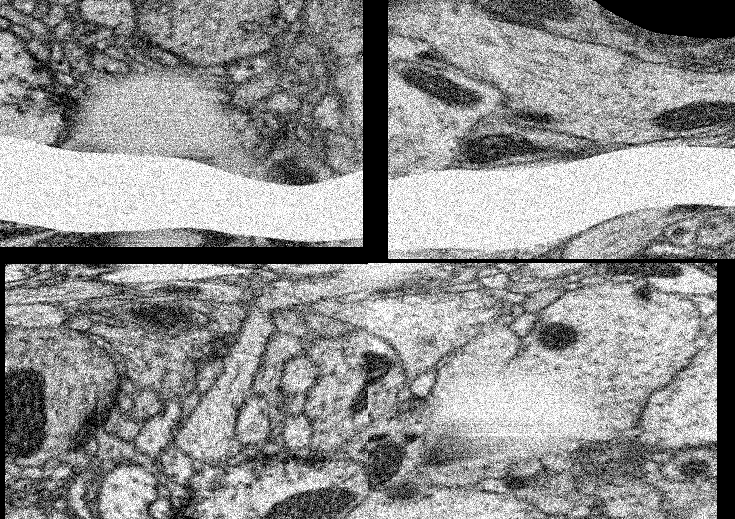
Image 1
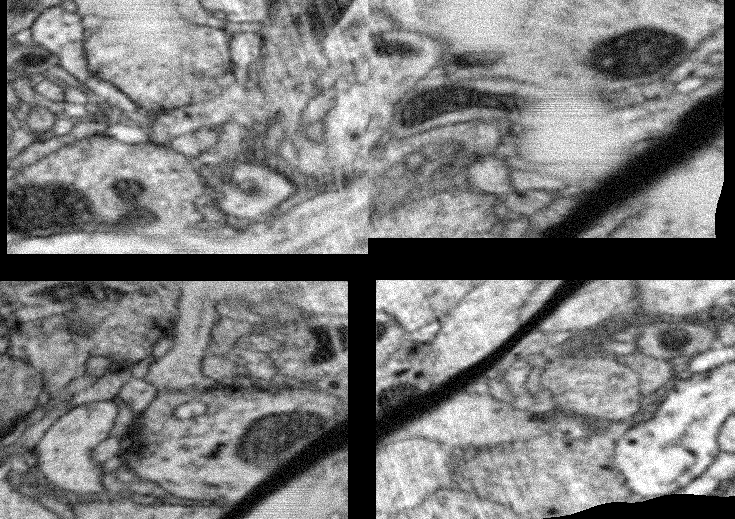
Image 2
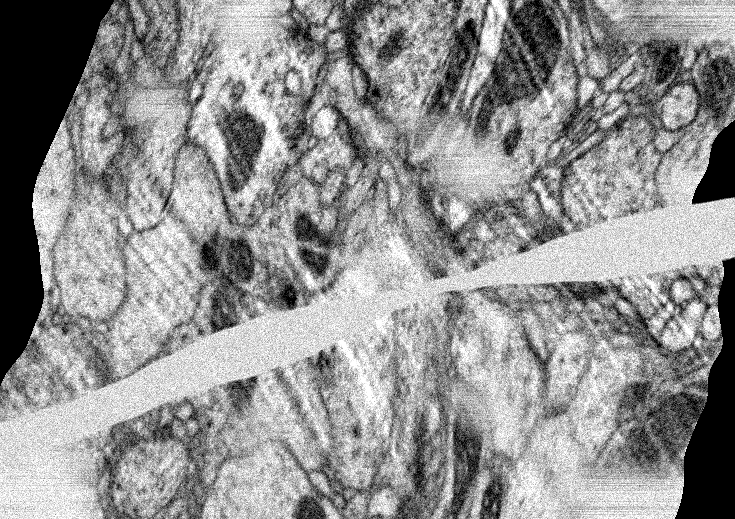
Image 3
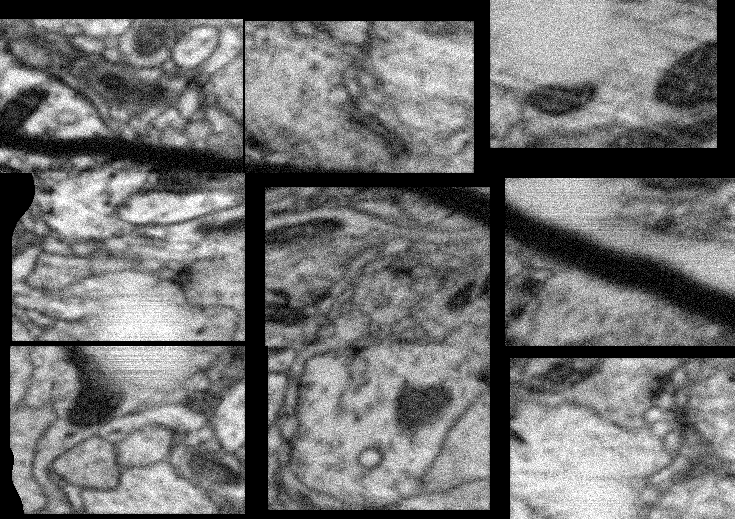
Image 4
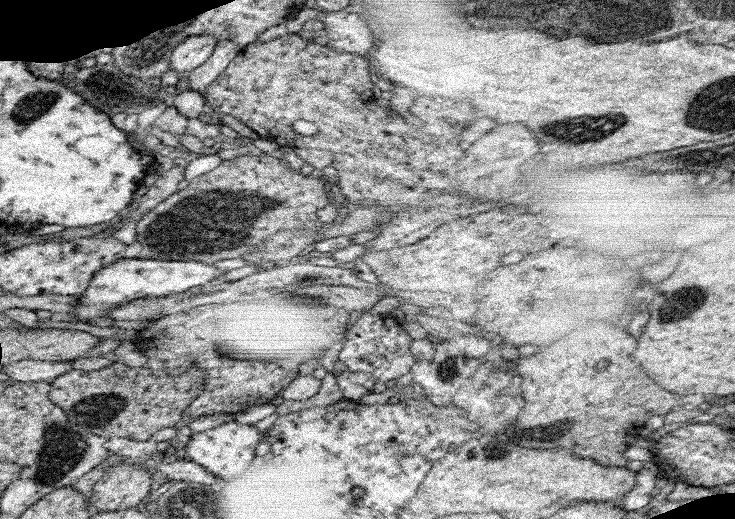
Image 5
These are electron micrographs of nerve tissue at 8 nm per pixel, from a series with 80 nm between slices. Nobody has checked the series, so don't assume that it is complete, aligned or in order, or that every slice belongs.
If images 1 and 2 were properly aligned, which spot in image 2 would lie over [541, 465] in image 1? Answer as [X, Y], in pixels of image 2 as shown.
[519, 363]

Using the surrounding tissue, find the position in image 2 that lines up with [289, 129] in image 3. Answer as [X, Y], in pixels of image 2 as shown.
[241, 395]

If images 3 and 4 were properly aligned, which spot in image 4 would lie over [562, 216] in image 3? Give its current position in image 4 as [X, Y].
[312, 127]

